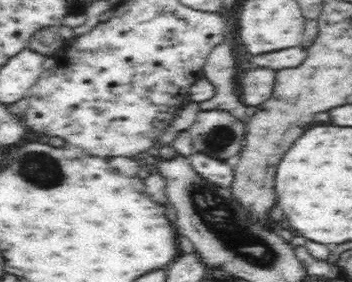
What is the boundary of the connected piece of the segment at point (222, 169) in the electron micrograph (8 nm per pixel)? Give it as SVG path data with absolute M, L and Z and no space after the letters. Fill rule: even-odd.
M194 152L189 156L190 166L199 178L206 180L210 185L228 188L234 176L233 168L222 160L214 159L208 155Z

